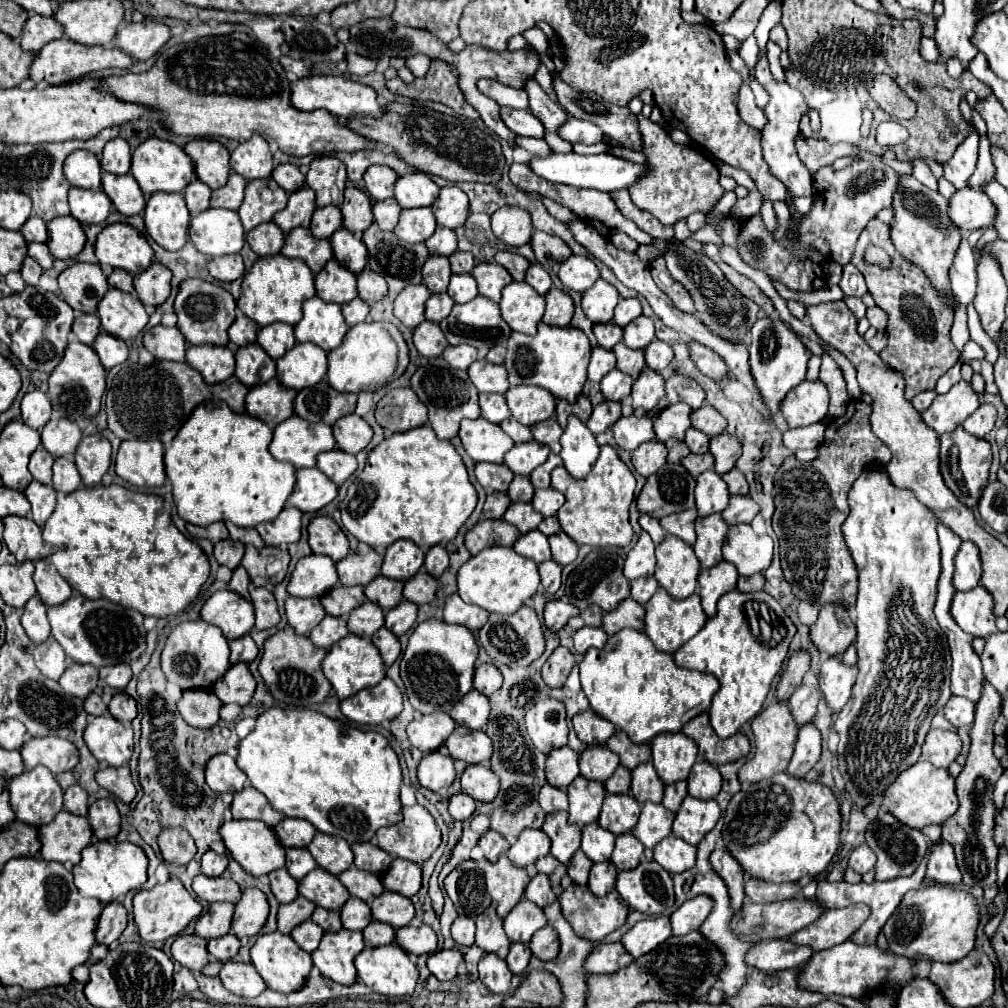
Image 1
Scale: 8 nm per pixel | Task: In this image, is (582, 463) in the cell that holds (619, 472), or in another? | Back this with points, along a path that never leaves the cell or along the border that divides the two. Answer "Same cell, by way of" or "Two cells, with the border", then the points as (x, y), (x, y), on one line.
Two cells, with the border (563, 465), (570, 473), (570, 476), (584, 479), (592, 471), (598, 459), (600, 446)

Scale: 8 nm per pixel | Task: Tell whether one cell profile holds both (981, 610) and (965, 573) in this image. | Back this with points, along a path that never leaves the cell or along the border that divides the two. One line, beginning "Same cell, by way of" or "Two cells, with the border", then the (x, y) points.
Two cells, with the border (955, 592), (967, 592), (968, 590), (972, 590), (972, 588), (975, 588), (976, 586), (980, 585)

